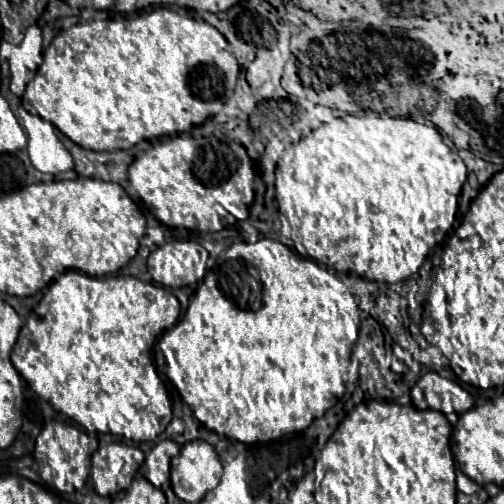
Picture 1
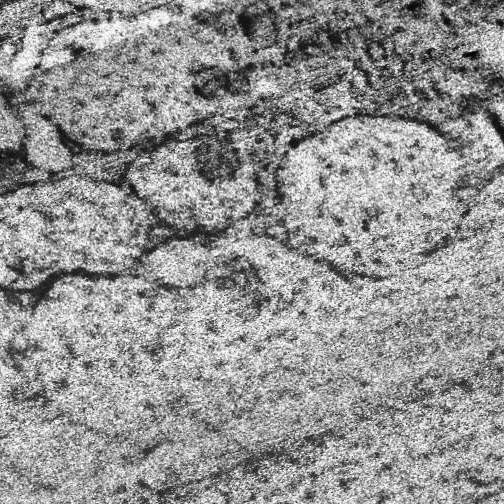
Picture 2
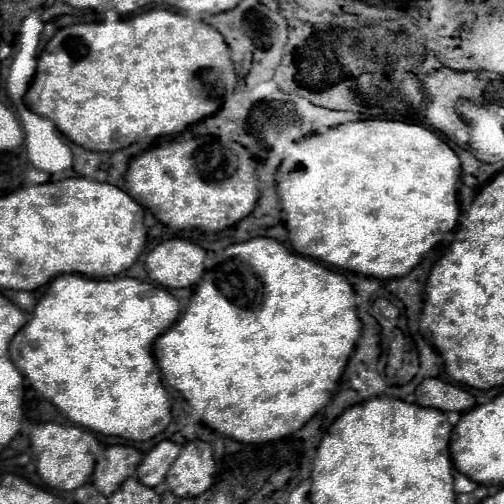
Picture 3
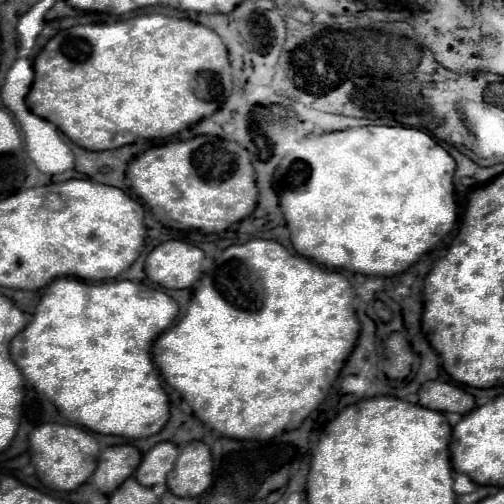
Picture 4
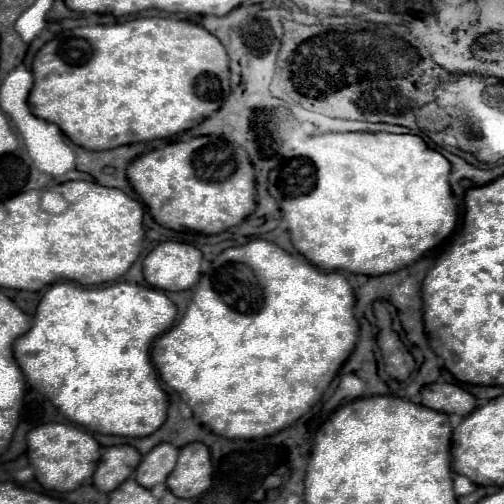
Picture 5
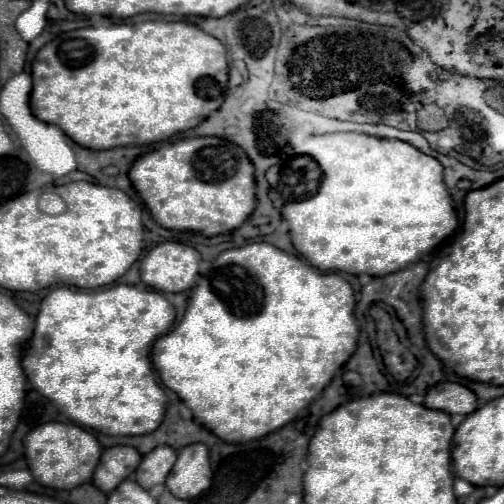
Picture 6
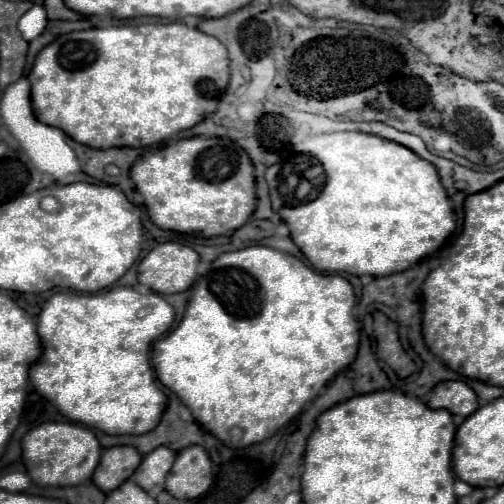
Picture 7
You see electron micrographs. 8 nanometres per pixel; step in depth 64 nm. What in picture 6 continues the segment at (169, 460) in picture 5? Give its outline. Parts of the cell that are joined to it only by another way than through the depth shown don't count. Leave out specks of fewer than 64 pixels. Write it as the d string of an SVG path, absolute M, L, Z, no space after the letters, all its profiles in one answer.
M158 446L142 458L140 466L136 468L134 480L144 490L150 490L156 484L164 484L174 462L176 462L176 450L170 446Z

